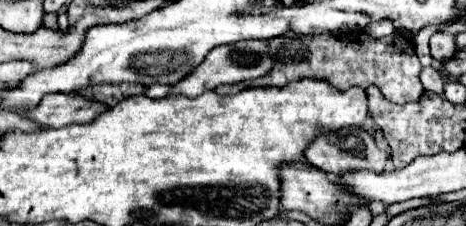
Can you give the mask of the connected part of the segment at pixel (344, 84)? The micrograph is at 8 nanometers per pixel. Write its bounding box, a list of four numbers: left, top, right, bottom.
[217,33,423,105]

